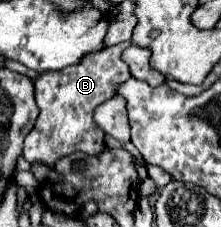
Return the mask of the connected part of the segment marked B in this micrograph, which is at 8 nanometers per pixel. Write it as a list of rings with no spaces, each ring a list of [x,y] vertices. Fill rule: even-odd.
[[[131,41],[119,43],[115,47],[105,47],[99,53],[91,53],[91,57],[83,57],[79,65],[69,65],[59,71],[45,71],[35,81],[35,101],[39,107],[39,117],[35,127],[25,137],[23,157],[29,163],[41,161],[49,167],[63,155],[83,151],[97,155],[103,151],[103,131],[93,121],[93,111],[103,101],[115,95],[115,87],[129,77],[129,67],[121,61],[121,53],[129,47]]]

